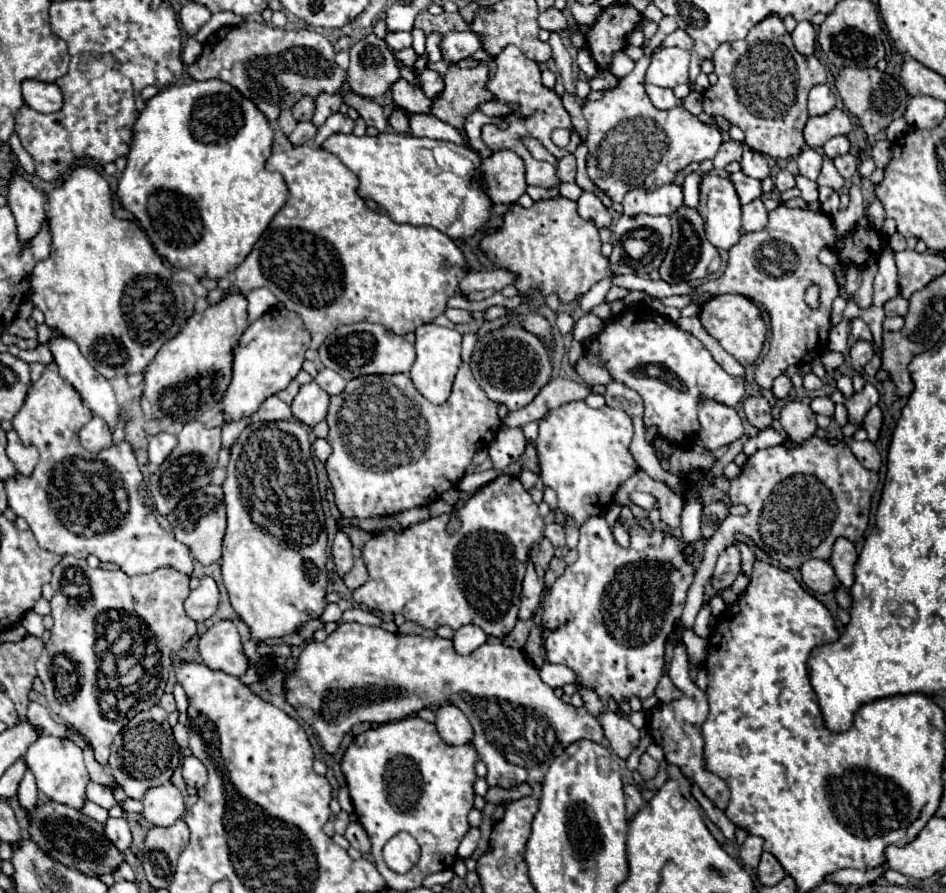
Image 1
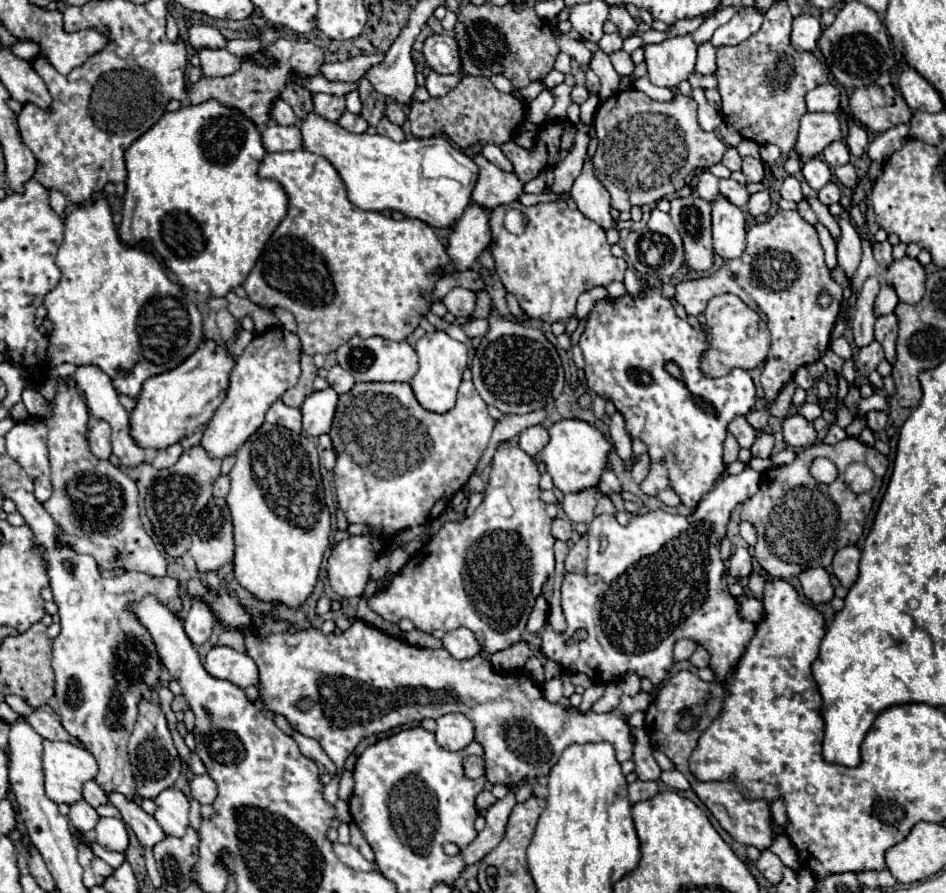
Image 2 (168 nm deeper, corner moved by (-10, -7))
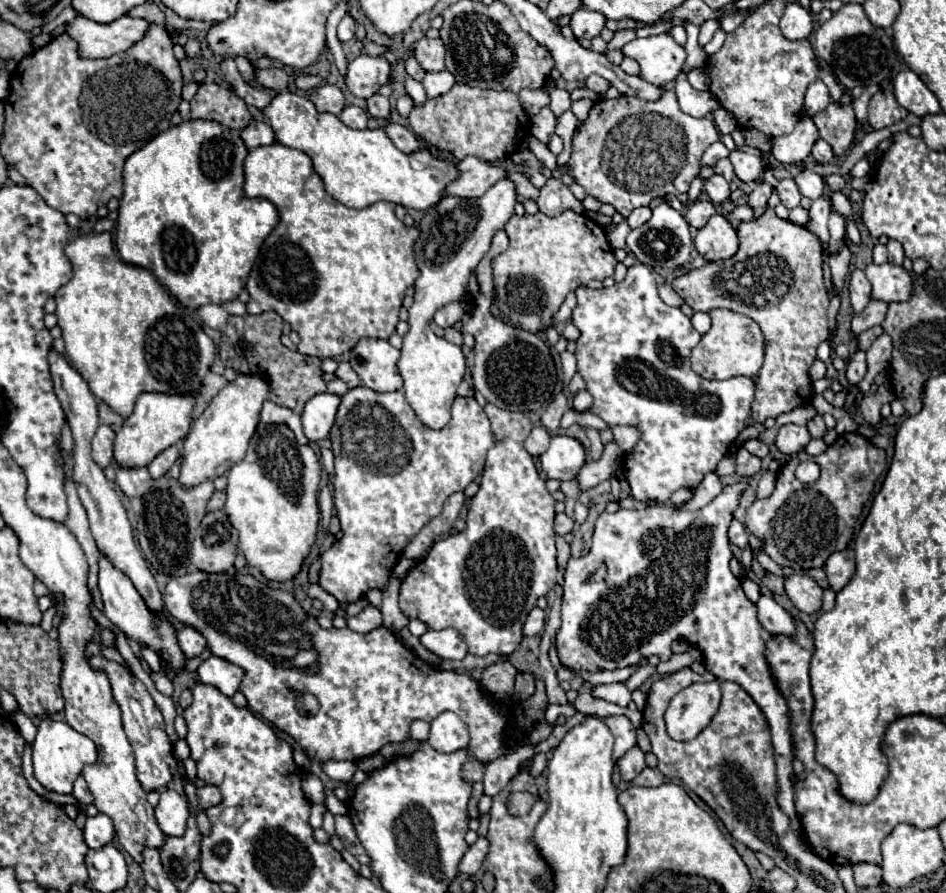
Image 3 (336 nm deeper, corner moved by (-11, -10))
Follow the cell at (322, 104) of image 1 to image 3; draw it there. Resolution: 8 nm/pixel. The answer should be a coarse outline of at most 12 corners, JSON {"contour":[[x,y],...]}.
{"contour":[[324,84],[310,94],[318,112],[340,114],[344,94]]}

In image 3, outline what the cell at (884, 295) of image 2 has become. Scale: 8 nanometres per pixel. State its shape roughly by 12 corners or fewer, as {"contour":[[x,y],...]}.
{"contour":[[870,300],[852,322],[852,332],[860,334],[882,324],[888,304]]}

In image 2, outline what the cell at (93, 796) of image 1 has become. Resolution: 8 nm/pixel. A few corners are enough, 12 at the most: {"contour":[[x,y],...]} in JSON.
{"contour":[[95,781],[83,783],[83,799],[91,807],[107,803]]}

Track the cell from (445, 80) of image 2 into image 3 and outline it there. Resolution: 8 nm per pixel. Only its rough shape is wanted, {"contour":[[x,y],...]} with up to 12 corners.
{"contour":[[450,72],[426,74],[422,80],[428,98],[452,90],[456,78]]}

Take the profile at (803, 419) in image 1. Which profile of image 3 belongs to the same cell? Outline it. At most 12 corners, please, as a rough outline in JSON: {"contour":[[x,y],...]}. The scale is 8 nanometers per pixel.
{"contour":[[786,424],[776,436],[776,448],[798,454],[812,440],[806,426]]}

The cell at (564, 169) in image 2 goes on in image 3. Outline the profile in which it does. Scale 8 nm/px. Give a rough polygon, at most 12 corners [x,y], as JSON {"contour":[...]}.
{"contour":[[560,178],[540,188],[538,210],[548,216],[584,212],[580,200]]}

